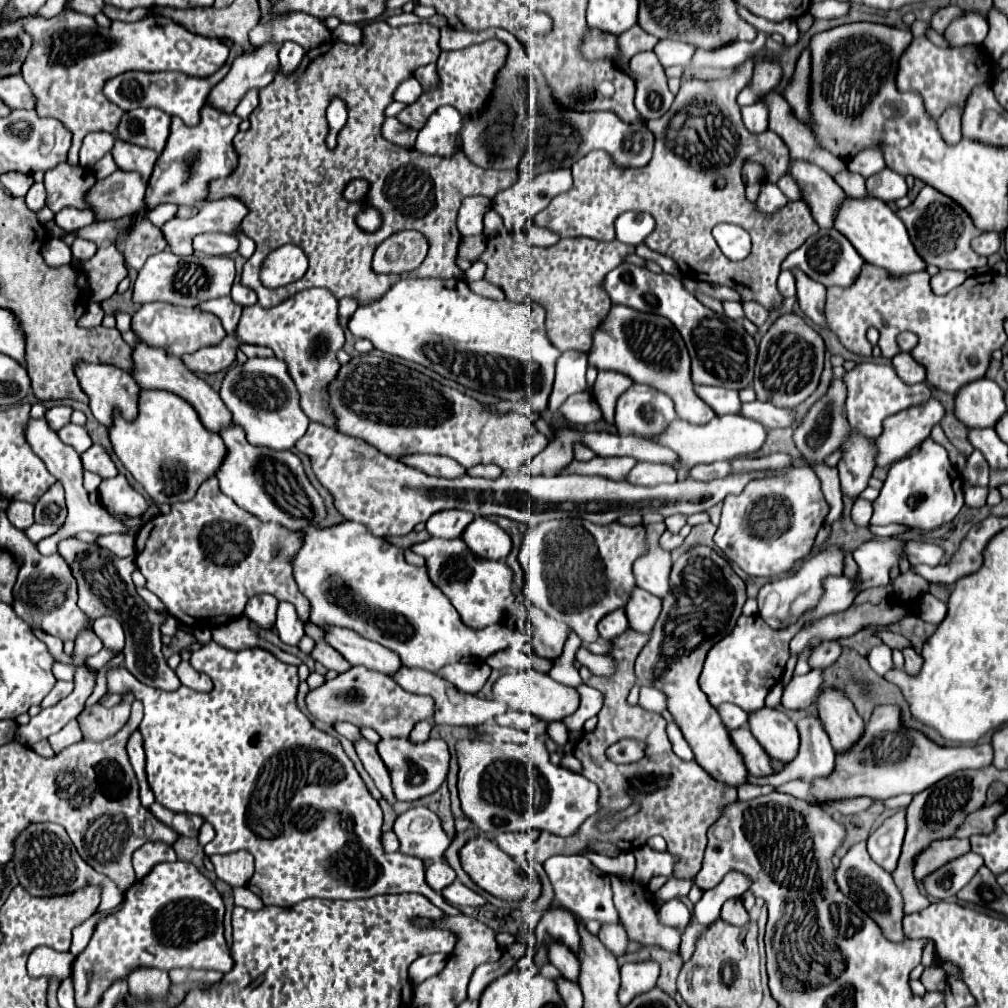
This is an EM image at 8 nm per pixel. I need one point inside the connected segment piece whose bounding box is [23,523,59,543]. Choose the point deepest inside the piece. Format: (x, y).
(37, 532)

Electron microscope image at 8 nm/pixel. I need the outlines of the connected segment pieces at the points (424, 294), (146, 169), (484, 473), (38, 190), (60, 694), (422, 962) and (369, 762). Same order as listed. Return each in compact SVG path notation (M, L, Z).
M401 279L383 295L383 299L359 307L349 319L349 331L355 337L369 339L375 349L383 353L429 367L463 387L493 395L501 401L525 399L531 403L535 413L543 413L547 409L555 379L555 365L563 355L551 341L547 341L543 305L487 299L475 295L463 279Z
M117 139L111 153L121 171L135 171L141 175L145 183L149 181L153 173L153 165L157 161L157 153L153 149L143 149L133 143L125 143Z
M477 465L473 469L467 471L467 475L471 477L485 477L485 479L495 479L501 475L501 469L497 469L497 465Z
M33 183L31 189L25 195L25 201L27 201L27 207L31 211L39 211L45 205L45 187L43 187L43 183Z
M56 681L55 687L53 687L47 697L43 699L41 707L53 707L53 705L55 705L55 703L59 703L63 697L67 697L71 691L73 691L72 682Z
M425 955L425 957L419 957L417 961L411 963L409 967L409 977L413 981L413 985L417 987L421 981L425 981L427 977L433 977L437 975L447 963L447 955Z
M361 739L355 743L355 749L357 749L357 755L365 767L365 771L371 775L371 779L375 781L377 789L381 791L383 799L393 805L397 799L393 797L393 787L391 787L391 777L389 777L389 769L385 769L385 763L381 761L379 753L377 753L377 747L371 745L367 739Z

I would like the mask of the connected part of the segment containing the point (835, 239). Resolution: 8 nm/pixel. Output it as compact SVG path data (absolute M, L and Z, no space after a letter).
M821 229L817 235L811 235L797 251L793 251L785 261L783 269L801 269L813 281L825 287L849 287L859 277L865 261L855 251L855 247L837 231L837 229Z

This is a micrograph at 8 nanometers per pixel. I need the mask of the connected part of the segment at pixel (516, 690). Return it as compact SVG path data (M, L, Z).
M529 669L529 671L517 671L517 673L505 673L501 675L495 683L493 683L493 695L501 697L509 709L515 711L527 711L547 723L551 721L561 721L563 717L571 715L577 711L579 707L579 693L573 687L561 685L557 681L553 681L547 673Z

